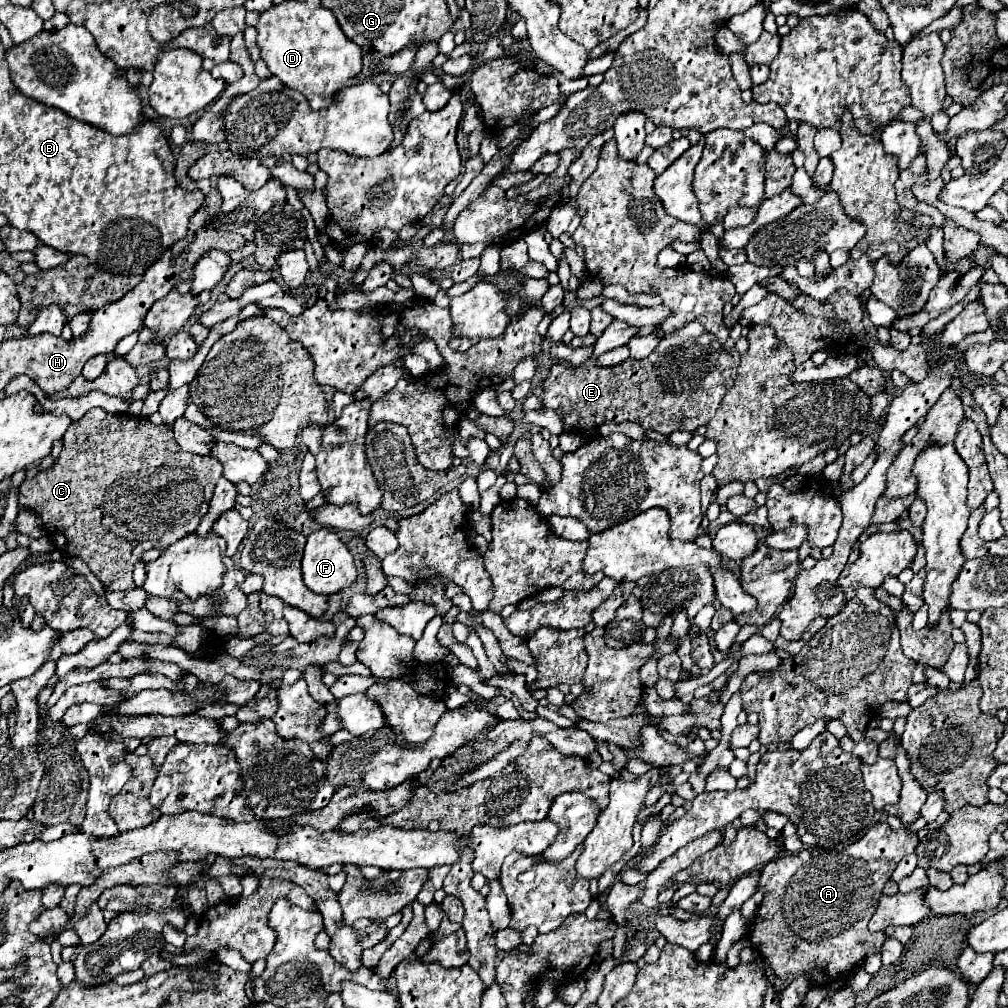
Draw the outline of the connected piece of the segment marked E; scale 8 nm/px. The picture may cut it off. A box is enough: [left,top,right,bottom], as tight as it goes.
[544,322,740,434]

